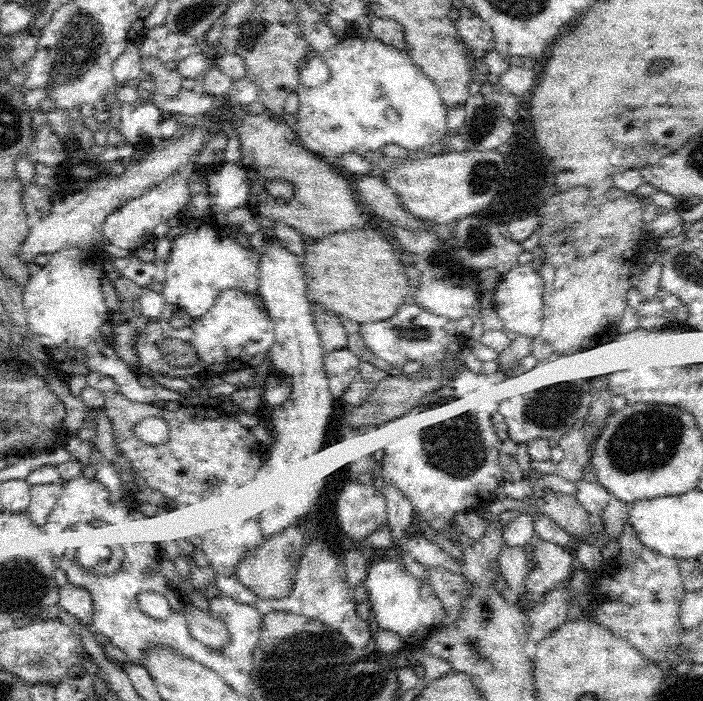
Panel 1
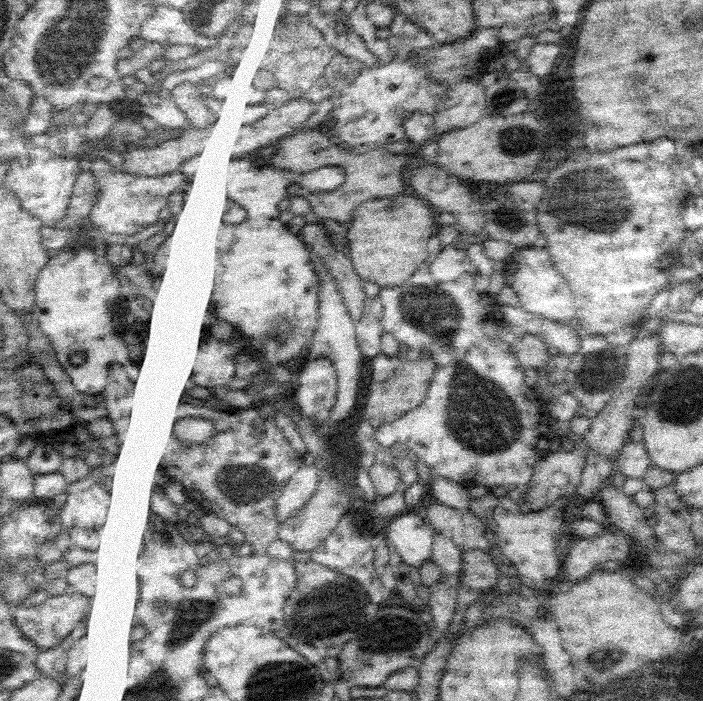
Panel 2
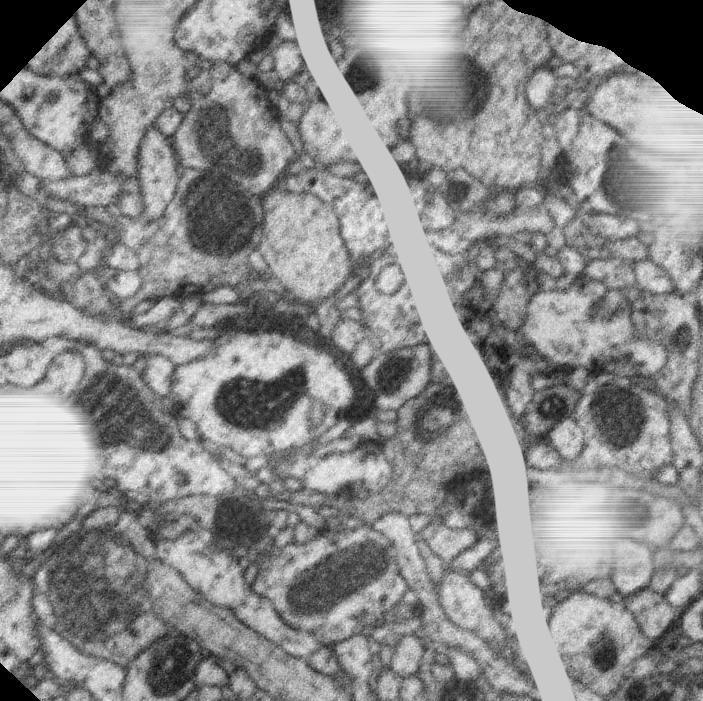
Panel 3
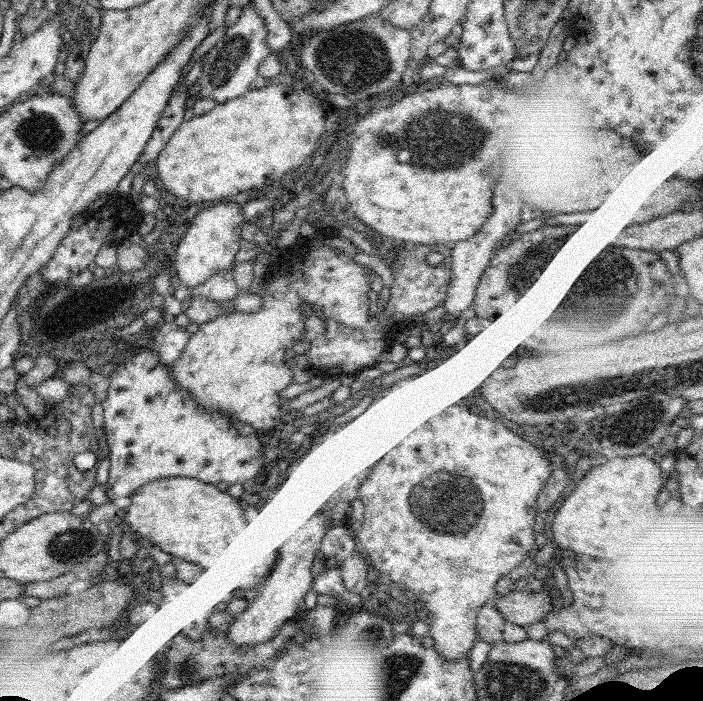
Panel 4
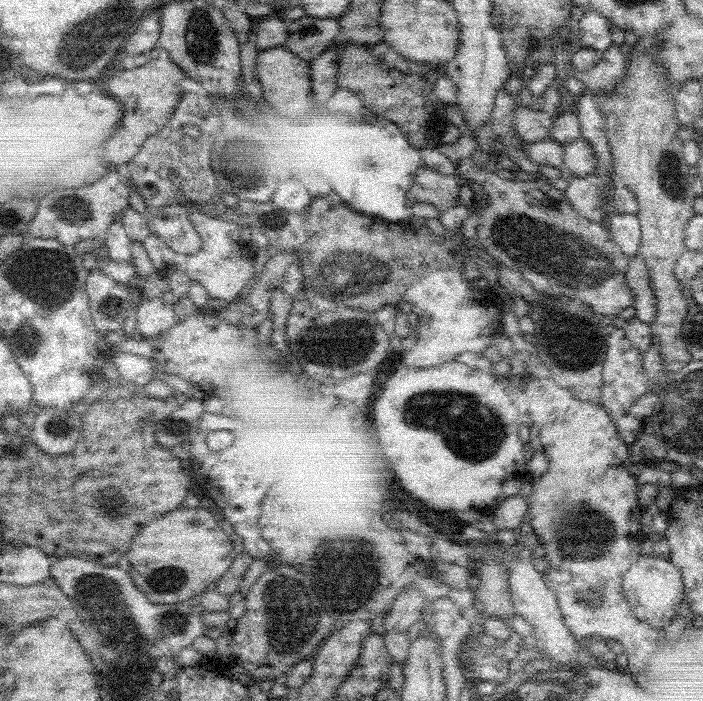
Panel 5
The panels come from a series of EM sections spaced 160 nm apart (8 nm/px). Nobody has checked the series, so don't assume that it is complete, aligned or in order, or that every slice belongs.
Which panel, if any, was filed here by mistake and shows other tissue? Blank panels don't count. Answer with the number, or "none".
4

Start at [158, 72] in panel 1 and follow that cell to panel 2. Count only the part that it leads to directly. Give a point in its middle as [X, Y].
[192, 103]

